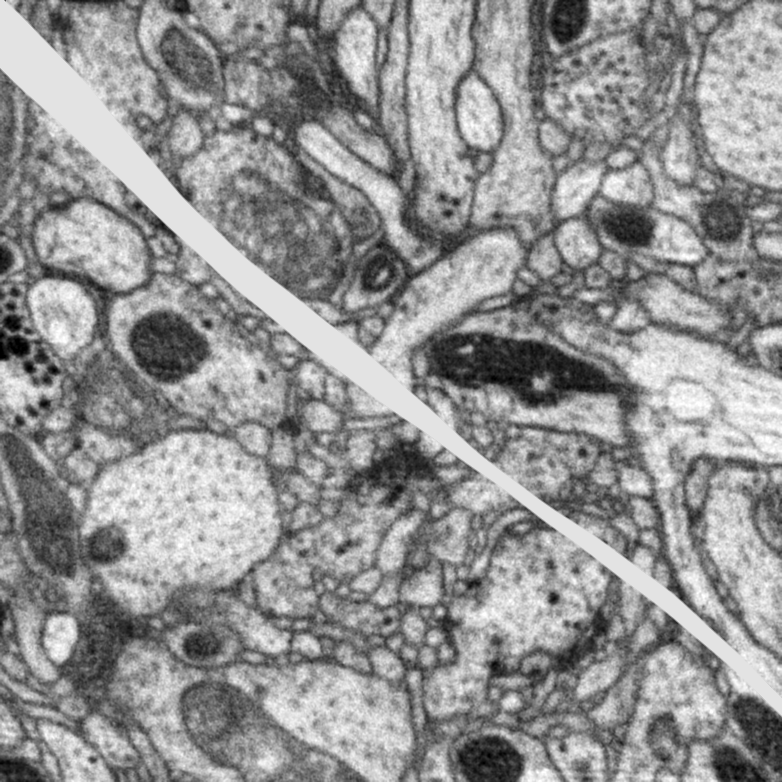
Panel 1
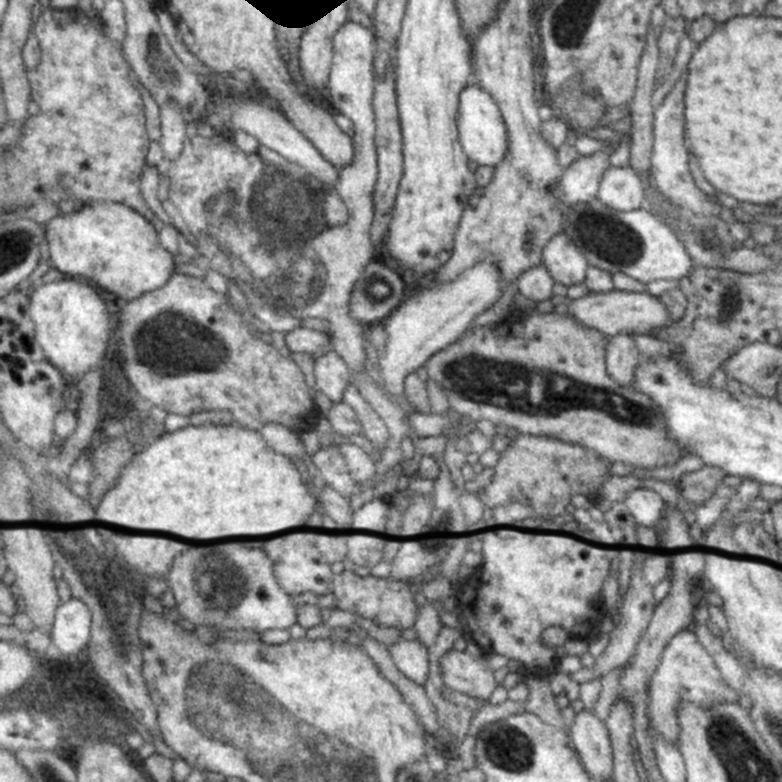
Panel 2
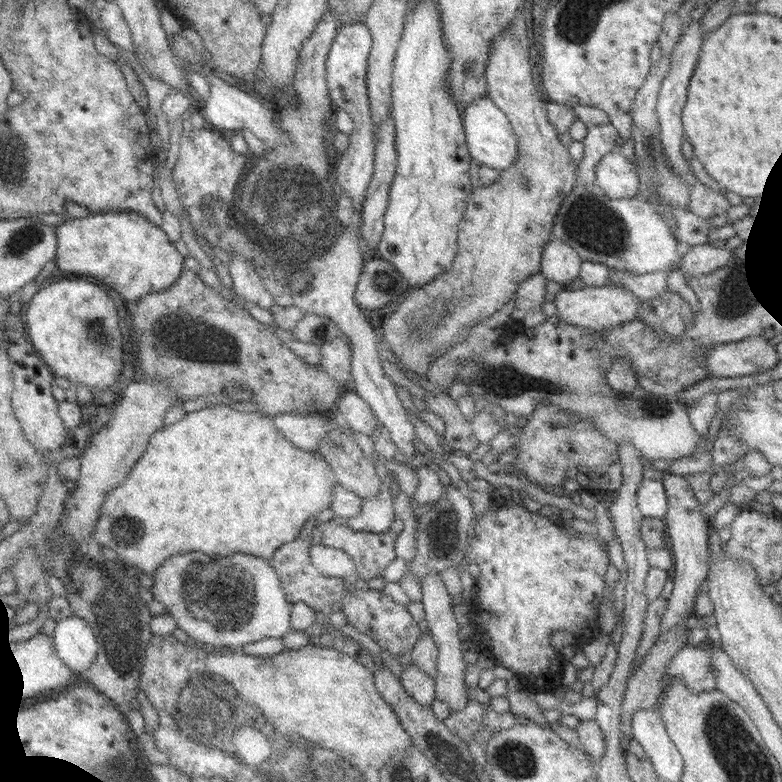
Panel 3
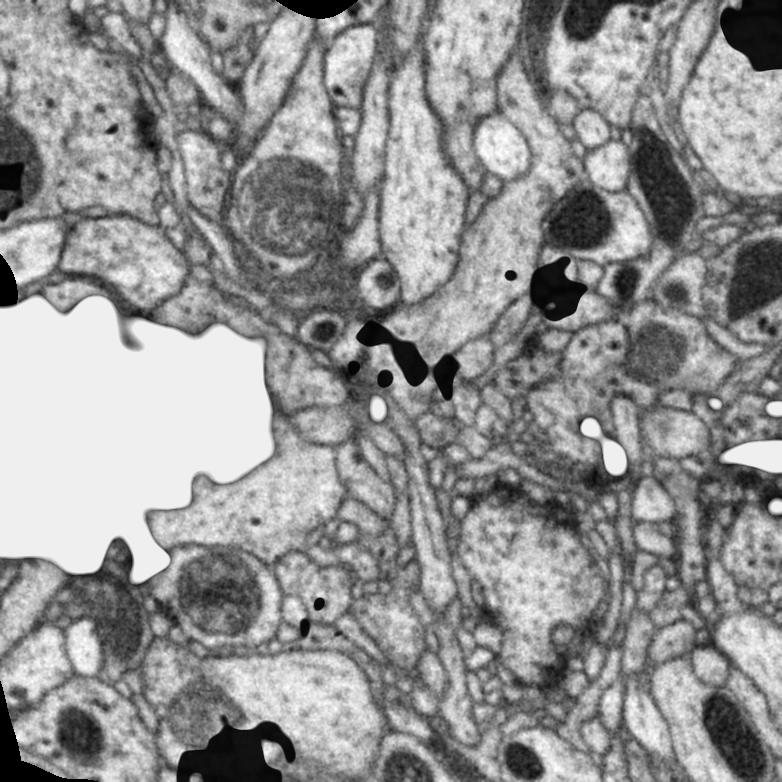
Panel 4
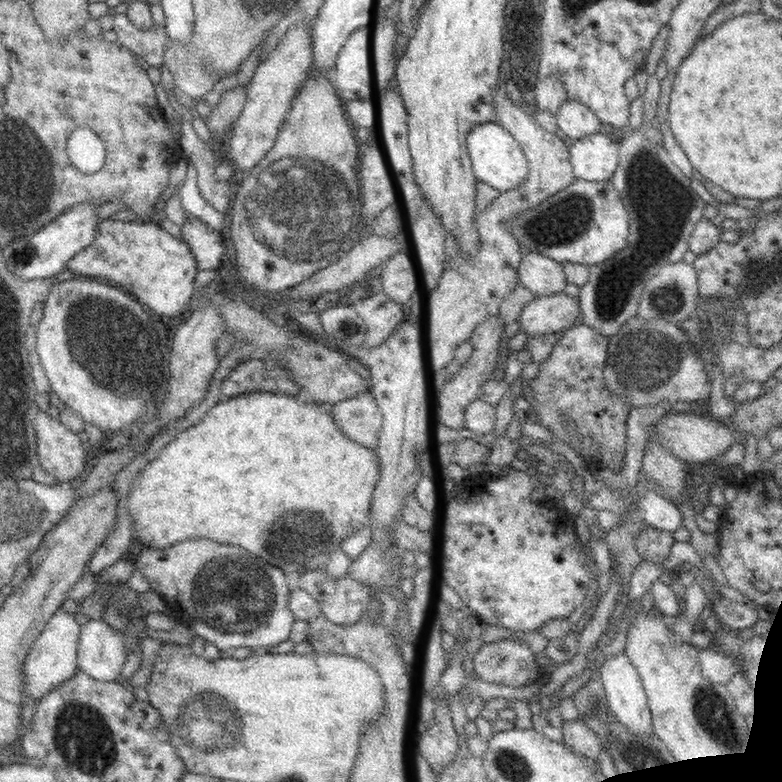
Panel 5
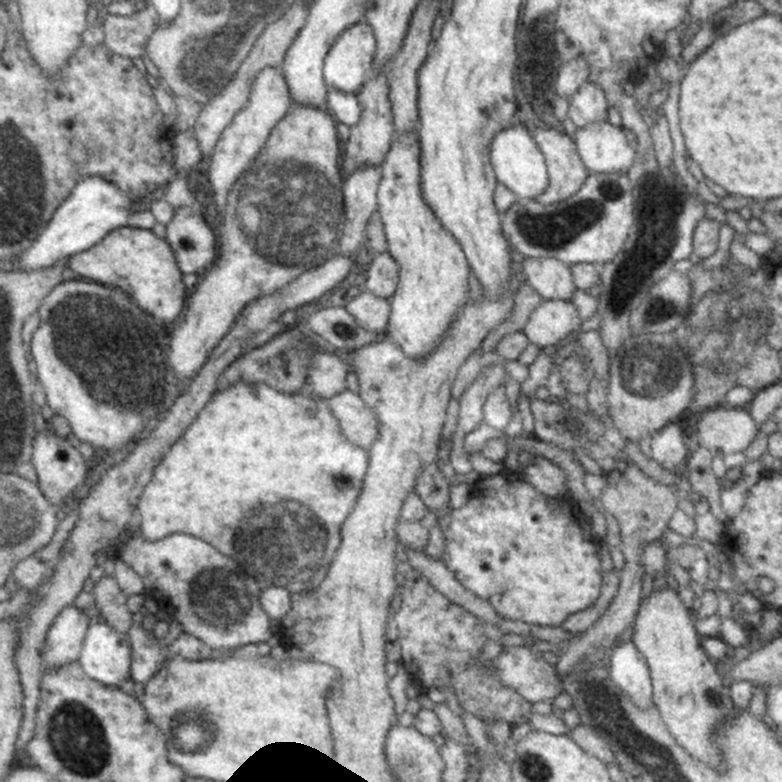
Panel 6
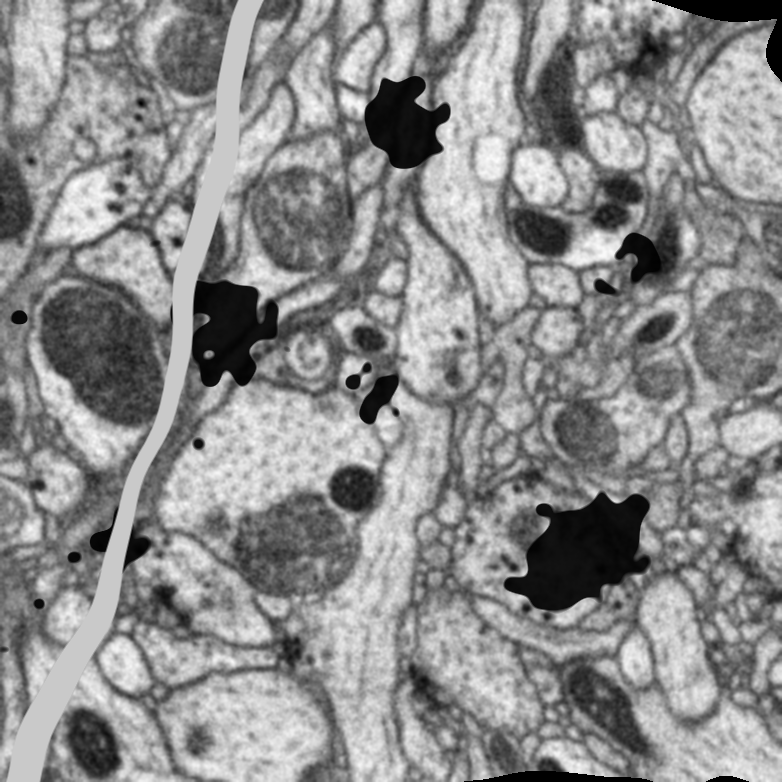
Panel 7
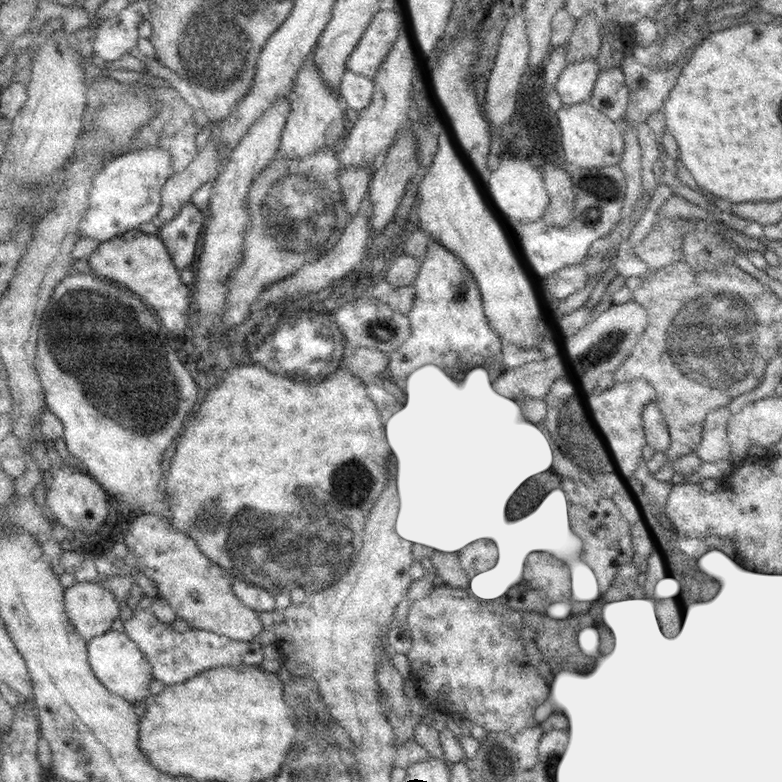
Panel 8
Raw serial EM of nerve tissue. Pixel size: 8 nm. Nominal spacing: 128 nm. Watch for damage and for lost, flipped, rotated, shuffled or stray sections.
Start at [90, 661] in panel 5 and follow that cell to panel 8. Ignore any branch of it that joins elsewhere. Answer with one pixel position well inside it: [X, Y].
[125, 667]

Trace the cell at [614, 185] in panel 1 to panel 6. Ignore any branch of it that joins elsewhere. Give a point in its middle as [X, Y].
[605, 148]

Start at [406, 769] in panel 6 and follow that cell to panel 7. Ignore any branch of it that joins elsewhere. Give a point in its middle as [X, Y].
[423, 746]

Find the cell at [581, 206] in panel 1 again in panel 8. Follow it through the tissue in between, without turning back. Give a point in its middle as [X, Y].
[575, 85]

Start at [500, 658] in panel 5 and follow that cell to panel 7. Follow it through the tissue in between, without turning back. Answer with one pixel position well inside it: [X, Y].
[548, 679]

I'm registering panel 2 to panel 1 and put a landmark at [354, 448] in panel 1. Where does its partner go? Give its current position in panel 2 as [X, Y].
[363, 447]

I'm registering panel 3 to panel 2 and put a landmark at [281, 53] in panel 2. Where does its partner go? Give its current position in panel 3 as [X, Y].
[281, 52]

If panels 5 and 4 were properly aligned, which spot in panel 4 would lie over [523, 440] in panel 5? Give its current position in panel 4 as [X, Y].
[535, 439]

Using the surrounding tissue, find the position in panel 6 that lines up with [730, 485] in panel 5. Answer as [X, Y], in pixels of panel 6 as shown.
[738, 485]

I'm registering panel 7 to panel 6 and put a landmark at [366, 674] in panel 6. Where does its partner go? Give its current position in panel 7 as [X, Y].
[378, 678]

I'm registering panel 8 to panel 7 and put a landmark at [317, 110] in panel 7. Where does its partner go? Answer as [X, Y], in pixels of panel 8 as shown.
[319, 102]

